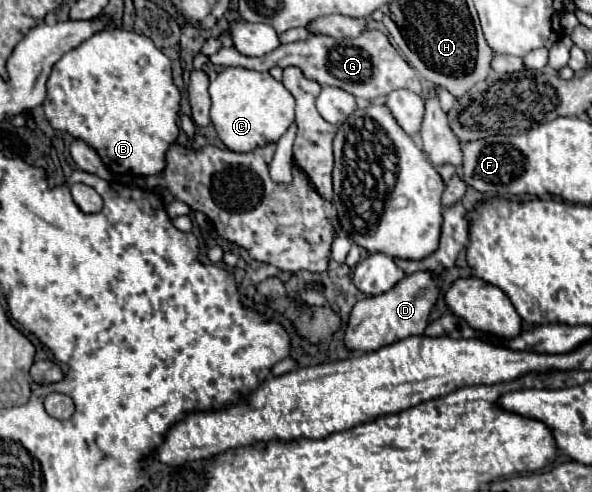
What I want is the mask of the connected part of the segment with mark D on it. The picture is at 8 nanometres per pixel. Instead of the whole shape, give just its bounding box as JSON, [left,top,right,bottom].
[345,270,441,352]

